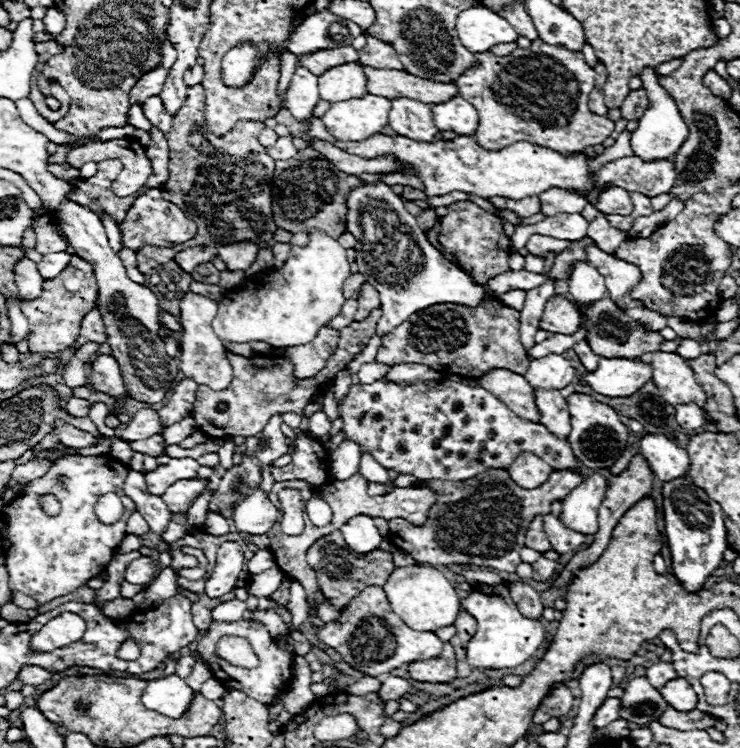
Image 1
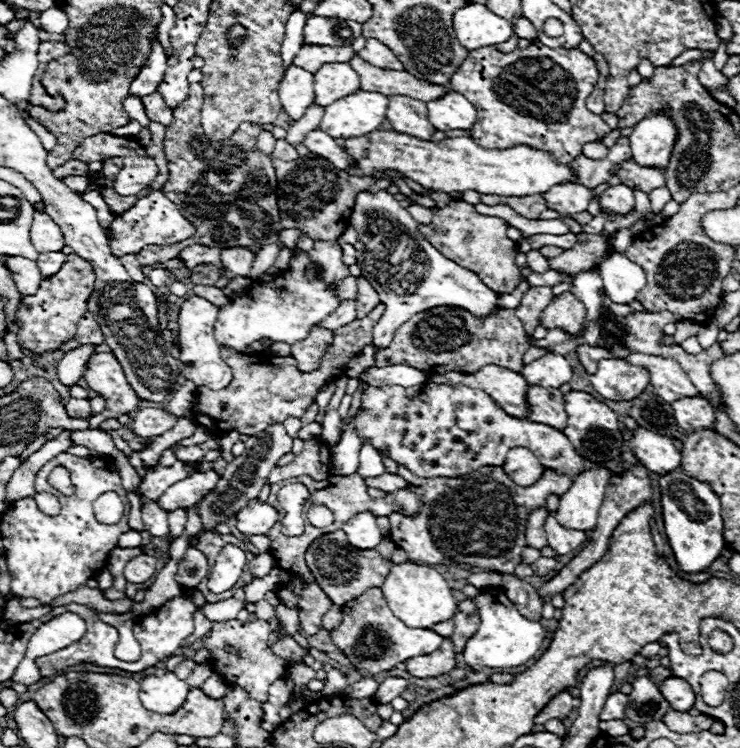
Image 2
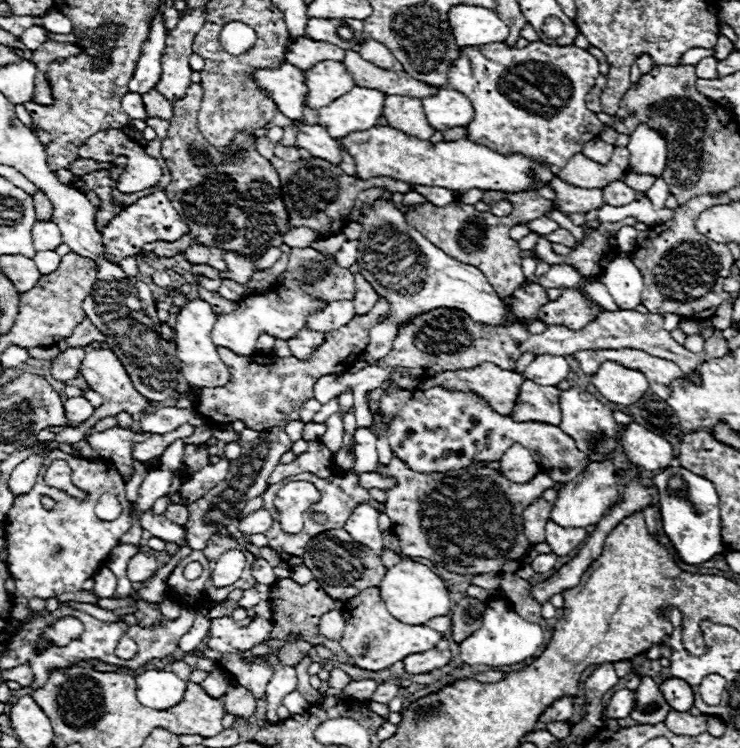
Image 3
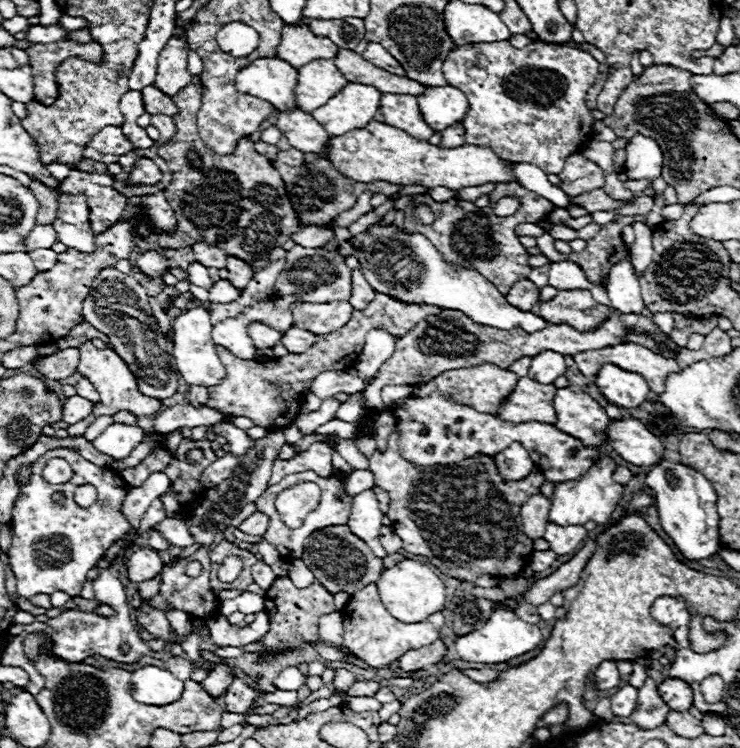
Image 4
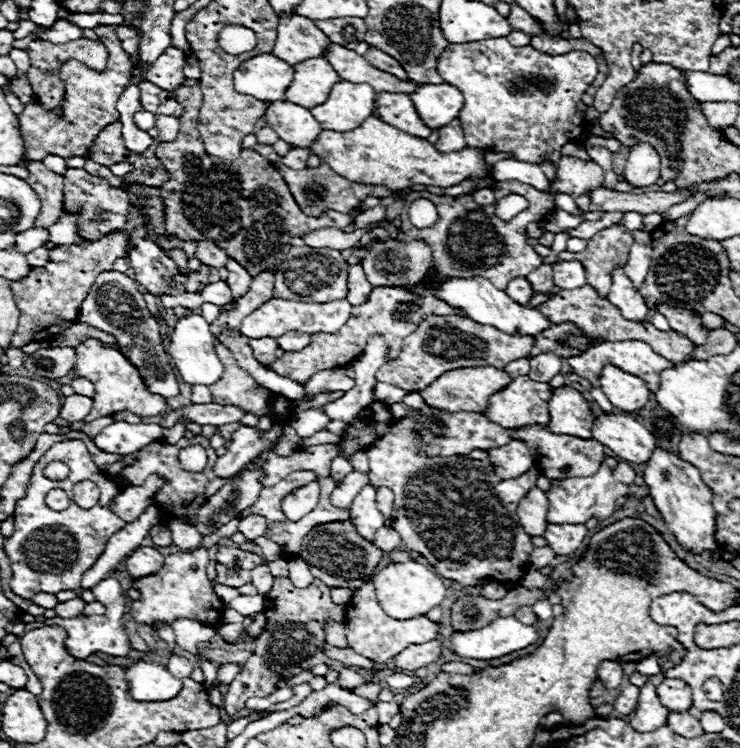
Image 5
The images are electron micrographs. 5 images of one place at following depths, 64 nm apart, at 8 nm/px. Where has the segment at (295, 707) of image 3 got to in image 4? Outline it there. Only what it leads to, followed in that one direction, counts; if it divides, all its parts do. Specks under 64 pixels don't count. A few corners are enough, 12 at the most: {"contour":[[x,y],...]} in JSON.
{"contour":[[274,690],[254,700],[254,704],[284,704],[296,702],[294,690]]}

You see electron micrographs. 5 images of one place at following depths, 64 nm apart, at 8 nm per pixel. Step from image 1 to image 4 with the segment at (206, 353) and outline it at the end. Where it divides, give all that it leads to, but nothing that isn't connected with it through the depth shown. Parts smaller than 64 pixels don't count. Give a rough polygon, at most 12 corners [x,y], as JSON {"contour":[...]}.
{"contour":[[202,306],[172,324],[172,356],[192,386],[226,376]]}

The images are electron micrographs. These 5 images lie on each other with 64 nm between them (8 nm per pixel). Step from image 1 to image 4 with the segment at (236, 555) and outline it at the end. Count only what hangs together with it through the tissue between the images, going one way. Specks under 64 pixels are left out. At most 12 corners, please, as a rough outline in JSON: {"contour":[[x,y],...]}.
{"contour":[[226,558],[220,564],[218,578],[232,582],[242,570],[240,558]]}

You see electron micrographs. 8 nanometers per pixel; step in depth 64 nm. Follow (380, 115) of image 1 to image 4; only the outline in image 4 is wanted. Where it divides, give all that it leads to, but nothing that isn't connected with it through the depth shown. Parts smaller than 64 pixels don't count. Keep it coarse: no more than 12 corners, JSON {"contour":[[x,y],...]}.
{"contour":[[348,82],[310,114],[328,134],[364,128],[380,108],[374,86]]}

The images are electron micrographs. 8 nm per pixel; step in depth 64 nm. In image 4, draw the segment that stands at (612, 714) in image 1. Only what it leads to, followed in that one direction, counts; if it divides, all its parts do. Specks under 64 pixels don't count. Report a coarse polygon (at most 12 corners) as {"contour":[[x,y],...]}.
{"contour":[[624,686],[612,696],[614,716],[636,710],[638,688]]}

